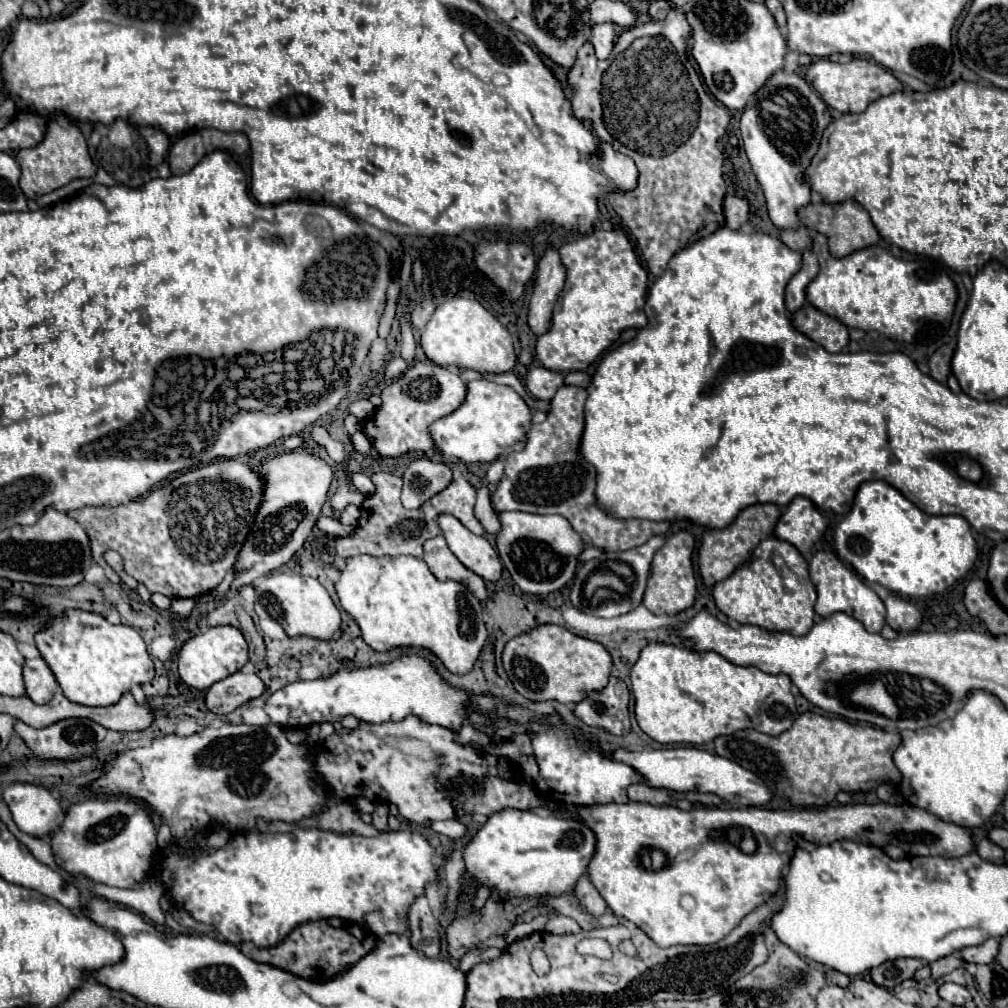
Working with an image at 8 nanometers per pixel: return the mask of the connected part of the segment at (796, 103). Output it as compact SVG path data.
M788 71L774 73L754 95L740 119L740 133L752 171L762 185L768 215L776 227L798 227L796 211L810 203L812 189L806 177L814 155L818 153L822 133L830 125L828 105L816 95L804 77Z

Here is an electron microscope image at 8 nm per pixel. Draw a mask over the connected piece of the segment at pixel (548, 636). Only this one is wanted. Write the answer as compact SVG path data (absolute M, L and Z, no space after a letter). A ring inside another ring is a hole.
M538 625L536 629L510 639L504 647L502 663L516 691L530 701L554 699L560 703L580 703L590 691L602 691L608 685L608 679L612 675L612 657L600 643L578 637L558 625Z

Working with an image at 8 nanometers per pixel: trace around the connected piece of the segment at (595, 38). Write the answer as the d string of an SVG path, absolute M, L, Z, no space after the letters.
M604 23L604 25L594 25L592 27L590 43L596 47L596 57L598 59L604 59L604 57L610 55L612 47L614 47L614 39L616 39L616 33L614 33L614 25L612 23Z

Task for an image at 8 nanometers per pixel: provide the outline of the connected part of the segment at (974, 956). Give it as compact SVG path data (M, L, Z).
M988 939L984 945L978 947L968 947L960 951L960 957L966 963L992 963L998 955L998 939Z

